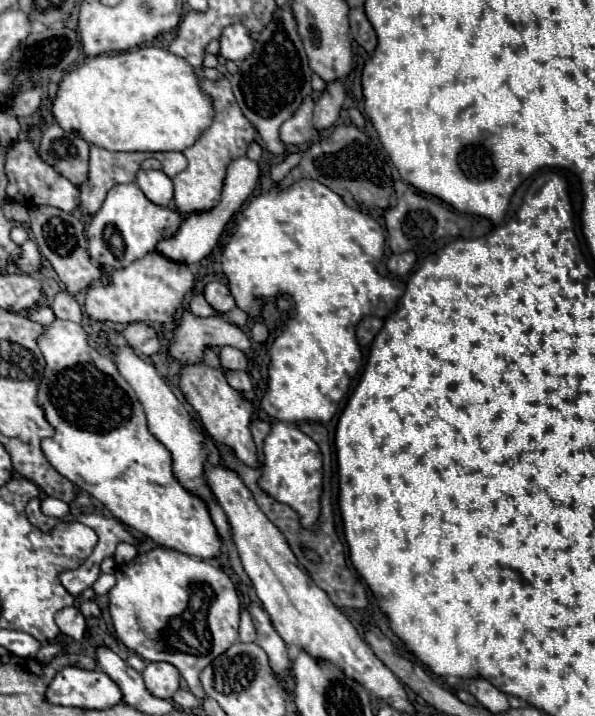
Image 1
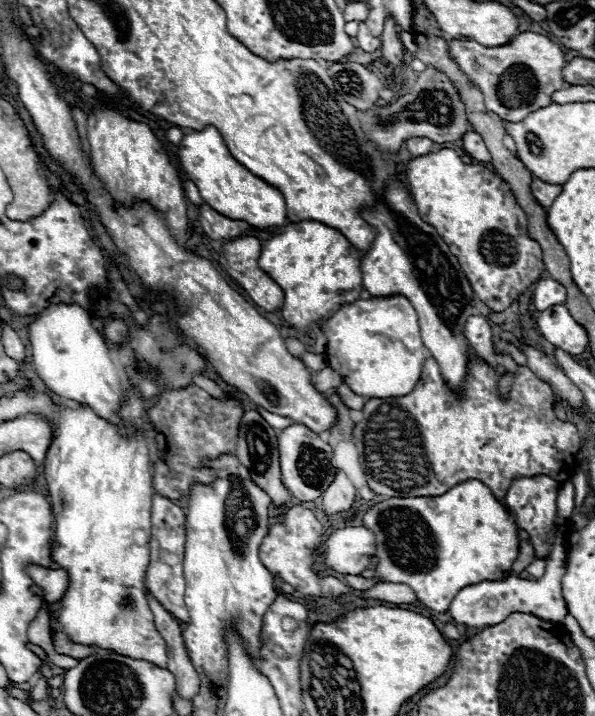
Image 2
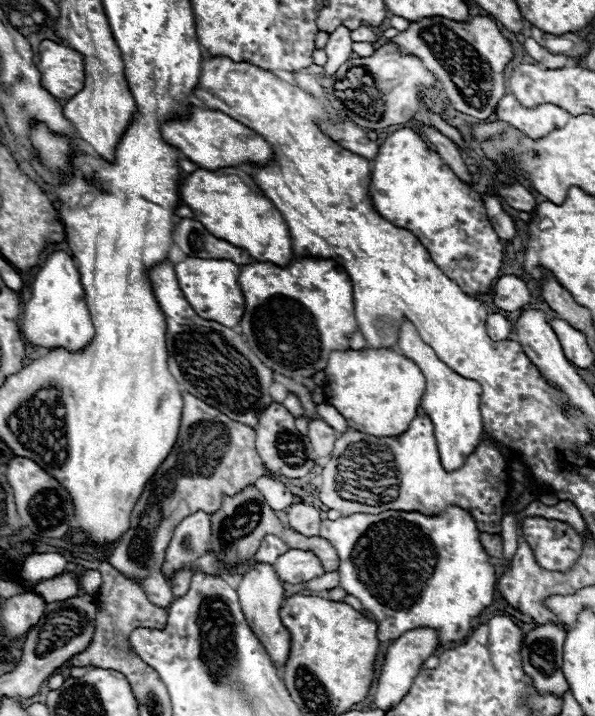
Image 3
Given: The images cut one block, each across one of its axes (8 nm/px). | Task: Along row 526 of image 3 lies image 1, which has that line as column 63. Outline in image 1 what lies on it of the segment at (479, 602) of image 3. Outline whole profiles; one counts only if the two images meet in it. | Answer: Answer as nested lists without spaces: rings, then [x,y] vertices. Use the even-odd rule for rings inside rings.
[[[56,318],[52,324],[44,326],[44,332],[36,338],[36,342],[40,344],[46,362],[36,400],[44,408],[44,418],[54,428],[54,436],[42,440],[42,452],[52,468],[80,490],[96,498],[116,520],[136,532],[142,532],[158,546],[196,558],[218,556],[222,542],[210,520],[208,506],[200,498],[188,494],[172,476],[170,452],[148,432],[146,414],[136,400],[136,394],[120,376],[112,360],[106,354],[90,348],[84,328],[68,320]]]

